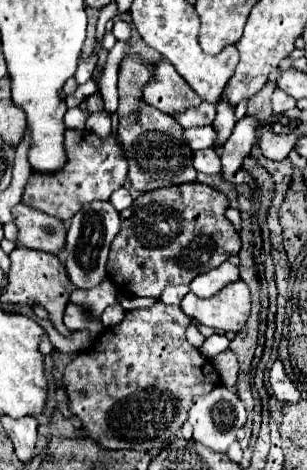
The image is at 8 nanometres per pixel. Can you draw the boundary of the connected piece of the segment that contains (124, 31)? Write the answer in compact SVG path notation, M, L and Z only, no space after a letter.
M118 19L114 22L112 31L118 41L126 41L131 37L133 28L126 21Z

